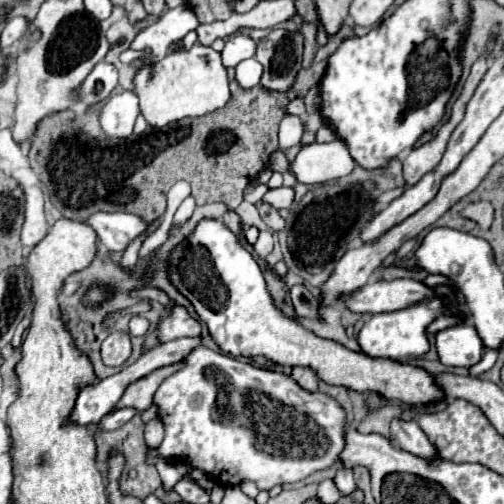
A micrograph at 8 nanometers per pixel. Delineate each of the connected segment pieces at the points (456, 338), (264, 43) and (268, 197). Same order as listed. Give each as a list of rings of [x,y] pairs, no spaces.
[[[471,322],[441,330],[437,336],[437,354],[445,366],[473,366],[483,358],[485,346]]]
[[[273,28],[257,46],[257,60],[265,66],[261,86],[277,90],[289,88],[301,68],[301,56],[301,30],[289,32],[285,28]]]
[[[281,186],[281,188],[273,188],[263,196],[263,202],[273,204],[275,208],[289,208],[295,200],[295,190],[291,186]]]

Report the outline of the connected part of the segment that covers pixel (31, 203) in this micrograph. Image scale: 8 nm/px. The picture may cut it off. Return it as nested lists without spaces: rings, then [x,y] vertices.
[[[23,186],[25,194],[25,222],[21,228],[21,242],[25,248],[31,248],[45,236],[47,220],[43,214],[43,190],[39,186]]]

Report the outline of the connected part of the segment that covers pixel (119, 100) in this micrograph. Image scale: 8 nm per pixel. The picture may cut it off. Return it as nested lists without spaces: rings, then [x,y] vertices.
[[[123,90],[119,94],[113,94],[99,112],[101,128],[107,132],[107,136],[113,138],[125,138],[131,136],[135,118],[139,114],[139,98],[133,90]]]

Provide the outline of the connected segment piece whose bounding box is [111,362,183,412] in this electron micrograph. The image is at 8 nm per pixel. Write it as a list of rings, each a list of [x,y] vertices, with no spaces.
[[[177,362],[177,364],[171,364],[171,366],[159,368],[157,372],[151,372],[149,376],[137,380],[137,382],[133,382],[133,384],[129,384],[129,386],[125,388],[121,400],[115,404],[115,408],[113,408],[111,412],[119,410],[119,408],[125,408],[125,406],[133,406],[133,408],[137,408],[137,410],[147,410],[147,408],[151,408],[151,406],[153,406],[153,394],[155,394],[155,390],[159,388],[159,384],[161,384],[165,378],[169,378],[173,372],[177,372],[179,368],[183,368],[183,362]]]

